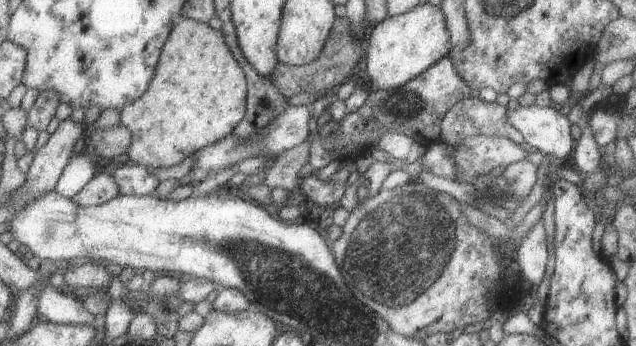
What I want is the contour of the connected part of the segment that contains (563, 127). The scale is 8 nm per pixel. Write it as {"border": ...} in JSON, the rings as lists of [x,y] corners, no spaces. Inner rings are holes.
{"border":[[[517,106],[508,110],[509,122],[522,134],[525,147],[552,158],[565,157],[575,144],[569,133],[565,110],[549,107]]]}

